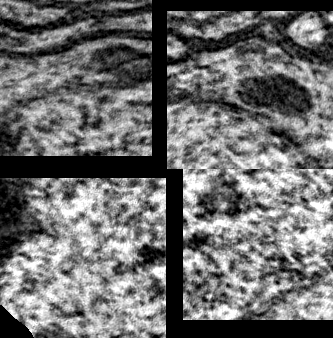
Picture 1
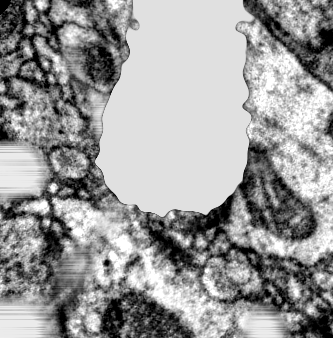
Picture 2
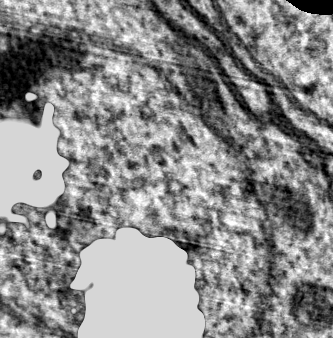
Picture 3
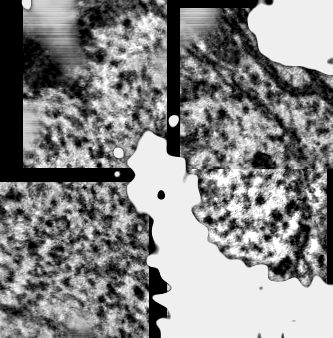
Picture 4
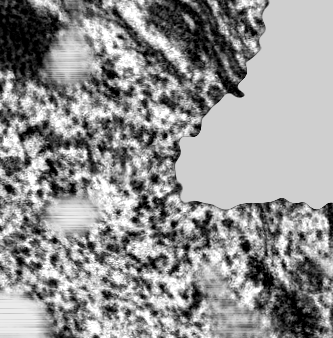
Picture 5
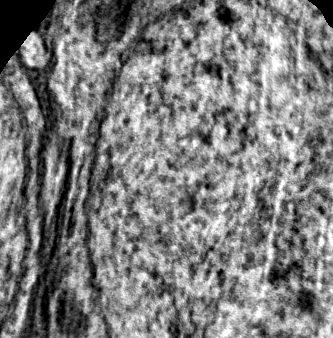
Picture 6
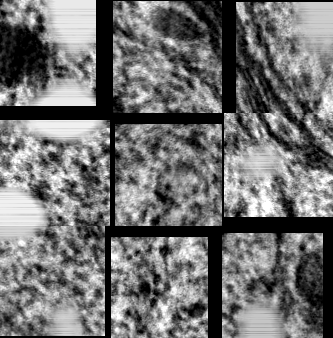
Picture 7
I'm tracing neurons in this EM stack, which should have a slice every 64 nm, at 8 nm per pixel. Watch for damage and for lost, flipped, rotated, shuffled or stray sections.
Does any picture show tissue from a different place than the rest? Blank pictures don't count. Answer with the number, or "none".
2

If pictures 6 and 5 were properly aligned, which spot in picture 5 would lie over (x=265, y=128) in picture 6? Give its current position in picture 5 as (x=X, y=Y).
(x=126, y=284)

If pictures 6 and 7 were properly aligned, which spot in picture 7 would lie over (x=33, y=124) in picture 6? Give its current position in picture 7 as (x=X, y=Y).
(x=322, y=136)

